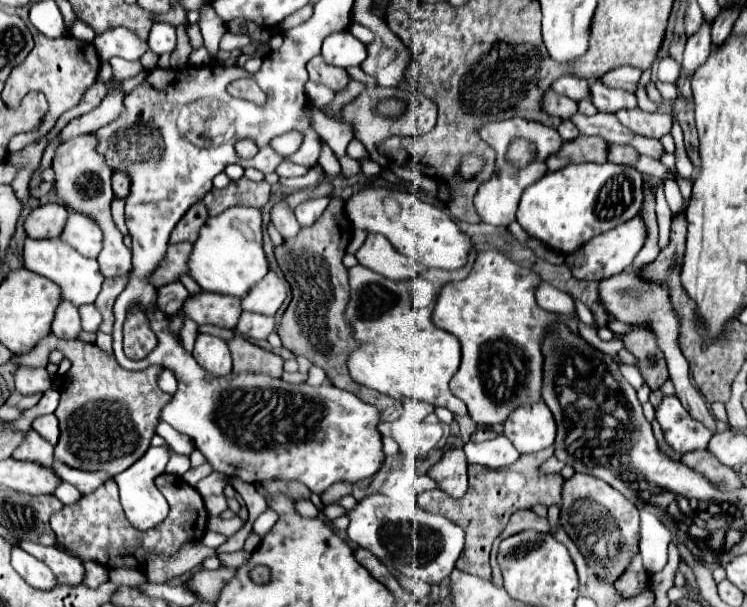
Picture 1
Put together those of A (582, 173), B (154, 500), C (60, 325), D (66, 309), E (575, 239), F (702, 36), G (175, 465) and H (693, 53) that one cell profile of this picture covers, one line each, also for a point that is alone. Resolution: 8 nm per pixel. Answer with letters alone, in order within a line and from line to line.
A E
B
C D
F H
G

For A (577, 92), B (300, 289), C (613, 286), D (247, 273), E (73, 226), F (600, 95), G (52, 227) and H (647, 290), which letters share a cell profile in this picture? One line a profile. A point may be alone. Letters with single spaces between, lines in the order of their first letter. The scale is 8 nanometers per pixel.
A
B
C H
D
E
F
G

